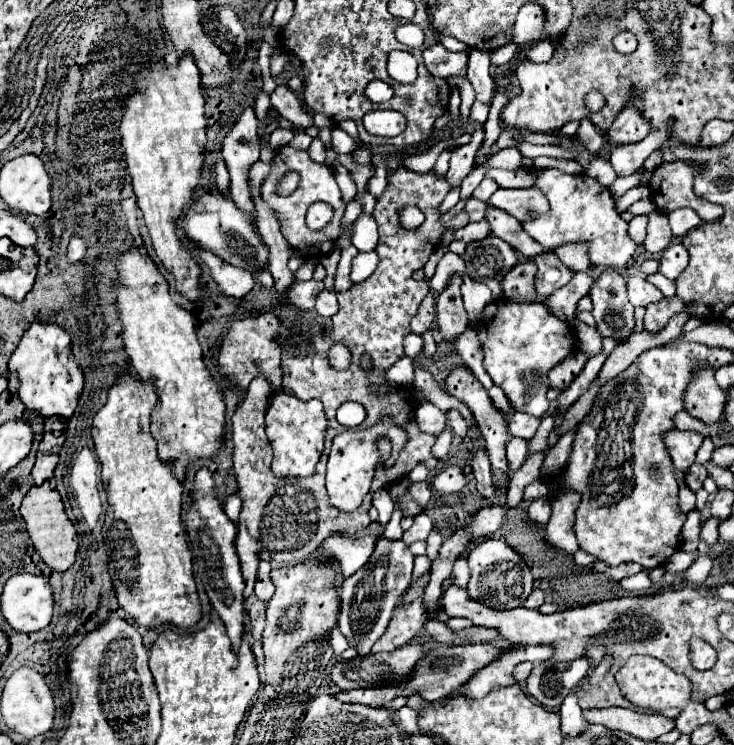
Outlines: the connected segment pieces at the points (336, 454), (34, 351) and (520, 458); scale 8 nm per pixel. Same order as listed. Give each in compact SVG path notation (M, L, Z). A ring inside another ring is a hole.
M387 417L379 425L369 427L367 431L363 431L363 429L347 429L347 431L339 433L333 439L333 447L331 447L329 461L327 461L327 491L329 491L329 499L331 499L331 505L333 507L343 509L343 511L353 511L353 509L357 509L361 505L363 497L369 493L373 475L375 475L375 469L377 469L377 465L381 461L381 455L377 451L377 439L379 437L389 439L391 445L393 445L389 459L383 461L385 467L391 467L395 463L399 451L407 443L407 433L403 429L399 429L391 421L391 417Z
M35 321L23 335L15 353L9 359L9 371L19 375L19 397L27 409L45 417L69 419L81 397L85 377L71 353L71 335L57 323Z
M513 437L506 445L506 456L511 463L511 471L517 471L523 461L527 459L527 451L523 451L523 446L526 446L528 441L518 437Z

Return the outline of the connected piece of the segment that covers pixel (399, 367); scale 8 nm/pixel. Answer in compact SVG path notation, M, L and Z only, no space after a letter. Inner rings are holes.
M403 357L391 369L387 369L385 375L387 375L387 381L391 381L395 385L407 385L409 387L413 383L413 359Z

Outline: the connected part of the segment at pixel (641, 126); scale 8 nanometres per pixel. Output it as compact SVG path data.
M631 101L613 121L613 125L607 131L607 143L609 147L627 145L627 143L639 143L643 141L651 131L651 125L641 115L641 111Z

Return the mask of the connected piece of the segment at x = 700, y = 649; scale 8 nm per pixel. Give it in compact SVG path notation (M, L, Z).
M695 639L695 669L697 671L711 669L715 661L717 661L717 653L713 651L713 647L703 639Z

